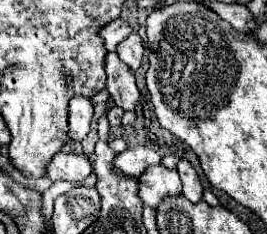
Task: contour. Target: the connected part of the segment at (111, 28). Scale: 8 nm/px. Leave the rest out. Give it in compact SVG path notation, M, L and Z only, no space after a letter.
M113 20L107 26L101 28L101 38L105 42L105 48L109 52L115 52L115 48L119 46L119 42L123 42L127 36L131 34L131 26L125 20Z

